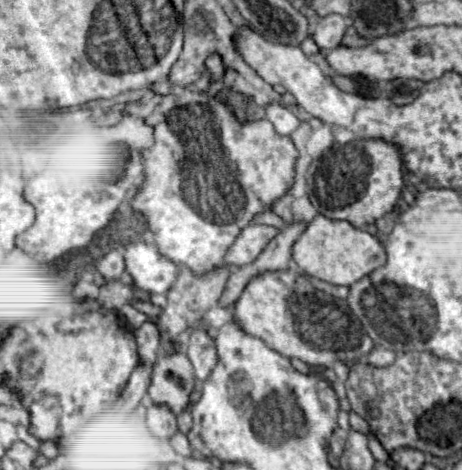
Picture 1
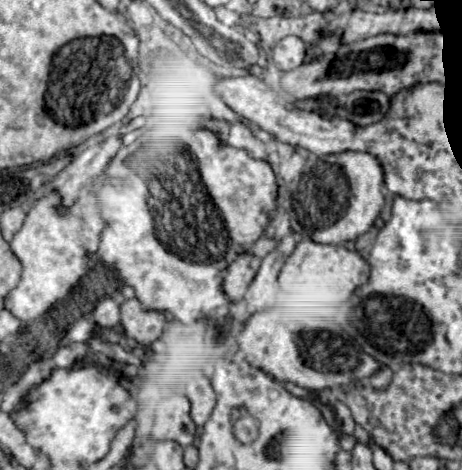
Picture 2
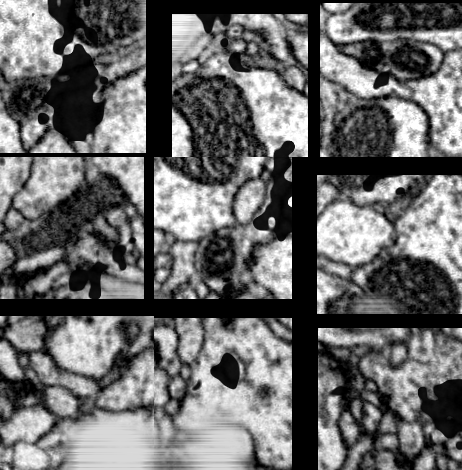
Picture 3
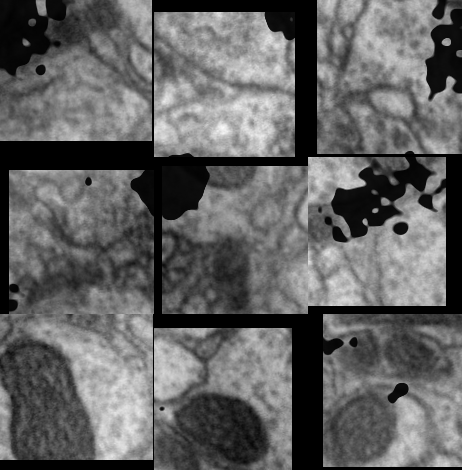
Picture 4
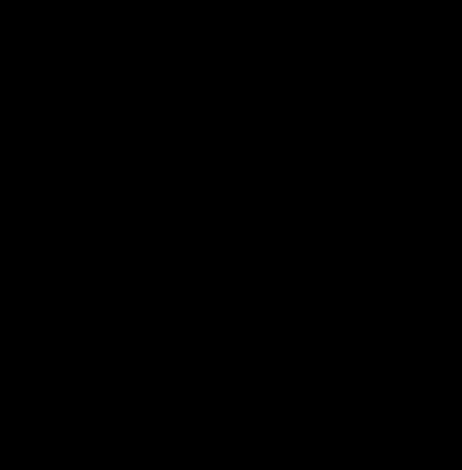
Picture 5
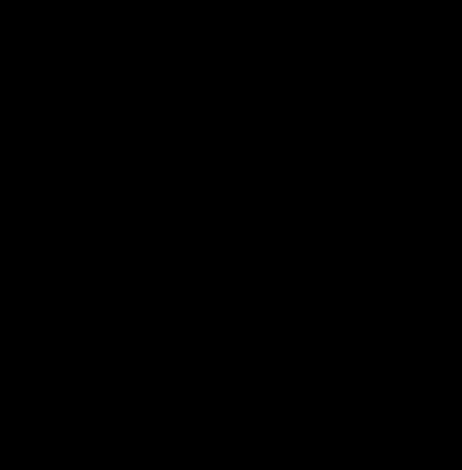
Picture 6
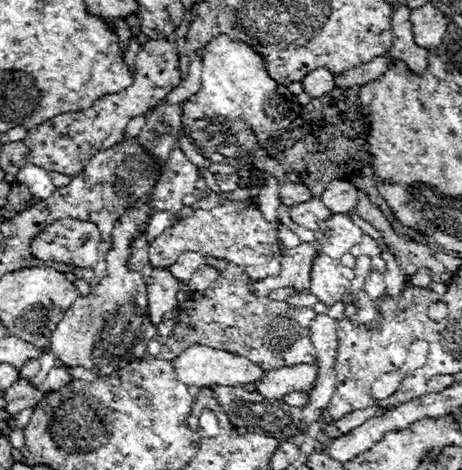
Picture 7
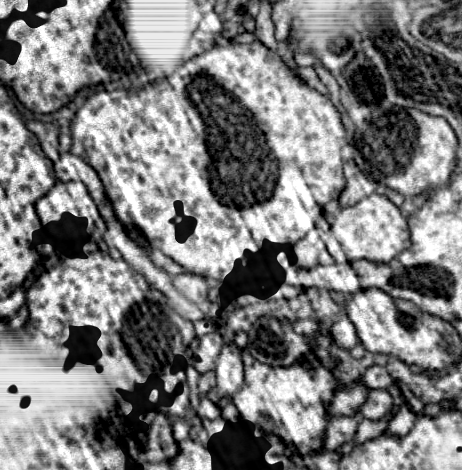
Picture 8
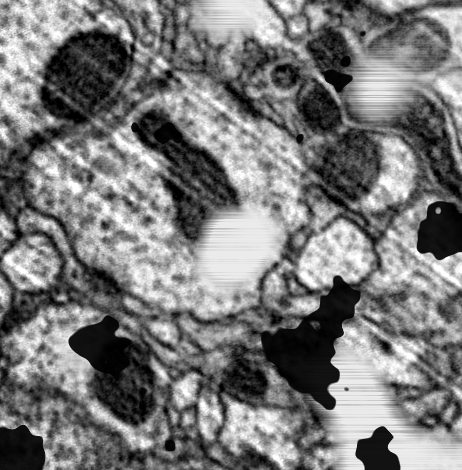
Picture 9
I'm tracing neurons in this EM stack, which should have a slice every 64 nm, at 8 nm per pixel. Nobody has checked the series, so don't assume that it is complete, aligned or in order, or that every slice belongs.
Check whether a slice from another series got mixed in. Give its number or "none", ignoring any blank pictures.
7

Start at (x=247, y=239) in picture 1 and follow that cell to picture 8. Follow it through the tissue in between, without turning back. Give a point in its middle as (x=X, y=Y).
(x=306, y=251)

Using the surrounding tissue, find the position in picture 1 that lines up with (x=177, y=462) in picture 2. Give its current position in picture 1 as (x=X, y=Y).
(x=169, y=420)

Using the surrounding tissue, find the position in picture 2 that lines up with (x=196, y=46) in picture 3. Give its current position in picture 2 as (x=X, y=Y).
(x=143, y=105)

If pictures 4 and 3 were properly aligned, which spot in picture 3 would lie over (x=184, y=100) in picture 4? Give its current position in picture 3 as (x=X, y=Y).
(x=59, y=428)

